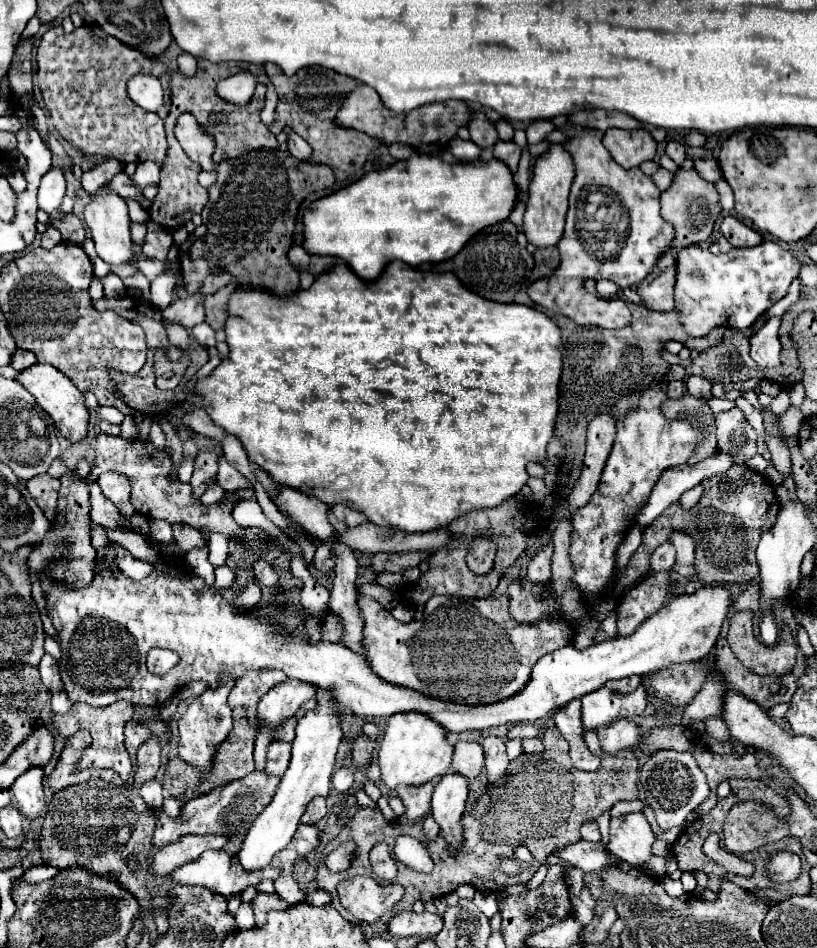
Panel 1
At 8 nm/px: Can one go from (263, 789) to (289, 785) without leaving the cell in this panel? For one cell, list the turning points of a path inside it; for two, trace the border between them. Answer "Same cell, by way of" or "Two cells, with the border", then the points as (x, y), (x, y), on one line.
Two cells, with the border (247, 834), (254, 820), (272, 801), (280, 785), (281, 777)

